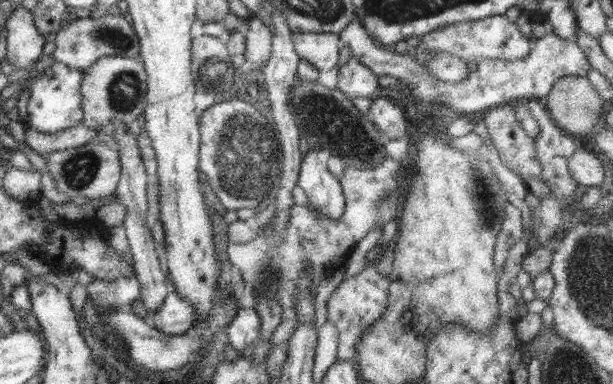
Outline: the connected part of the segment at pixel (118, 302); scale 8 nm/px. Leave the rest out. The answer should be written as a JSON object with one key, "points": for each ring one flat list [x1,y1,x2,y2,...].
{"points":[[133,274,113,281,96,279,88,284,87,291,94,305,123,309,139,299,140,284]]}

